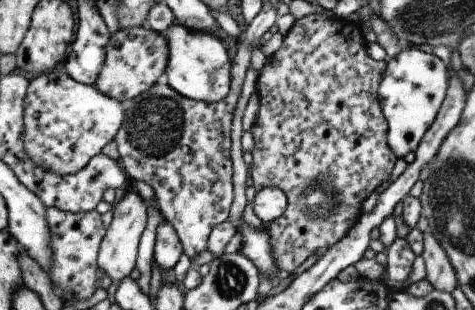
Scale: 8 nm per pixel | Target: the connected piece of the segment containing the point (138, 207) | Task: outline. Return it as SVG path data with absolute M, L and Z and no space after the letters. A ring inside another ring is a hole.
M132 186L129 187L129 190L120 201L112 207L112 211L113 219L101 241L97 255L97 265L108 273L112 282L120 282L121 279L132 273L137 264L139 241L142 232L146 229L149 213L145 201Z

